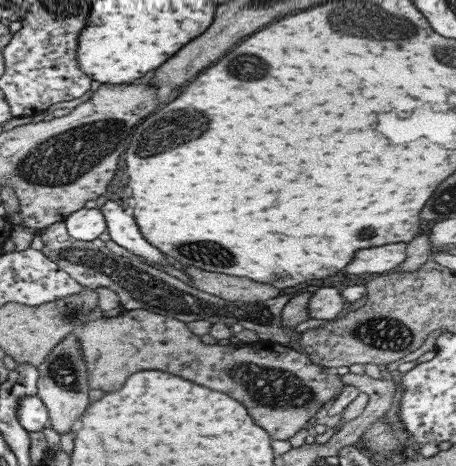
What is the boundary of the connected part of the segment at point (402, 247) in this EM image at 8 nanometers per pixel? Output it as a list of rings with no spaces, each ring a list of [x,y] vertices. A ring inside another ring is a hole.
[[[406,243],[387,244],[377,248],[365,248],[355,252],[349,266],[345,266],[347,274],[357,274],[362,278],[389,273],[397,268],[406,257]]]

